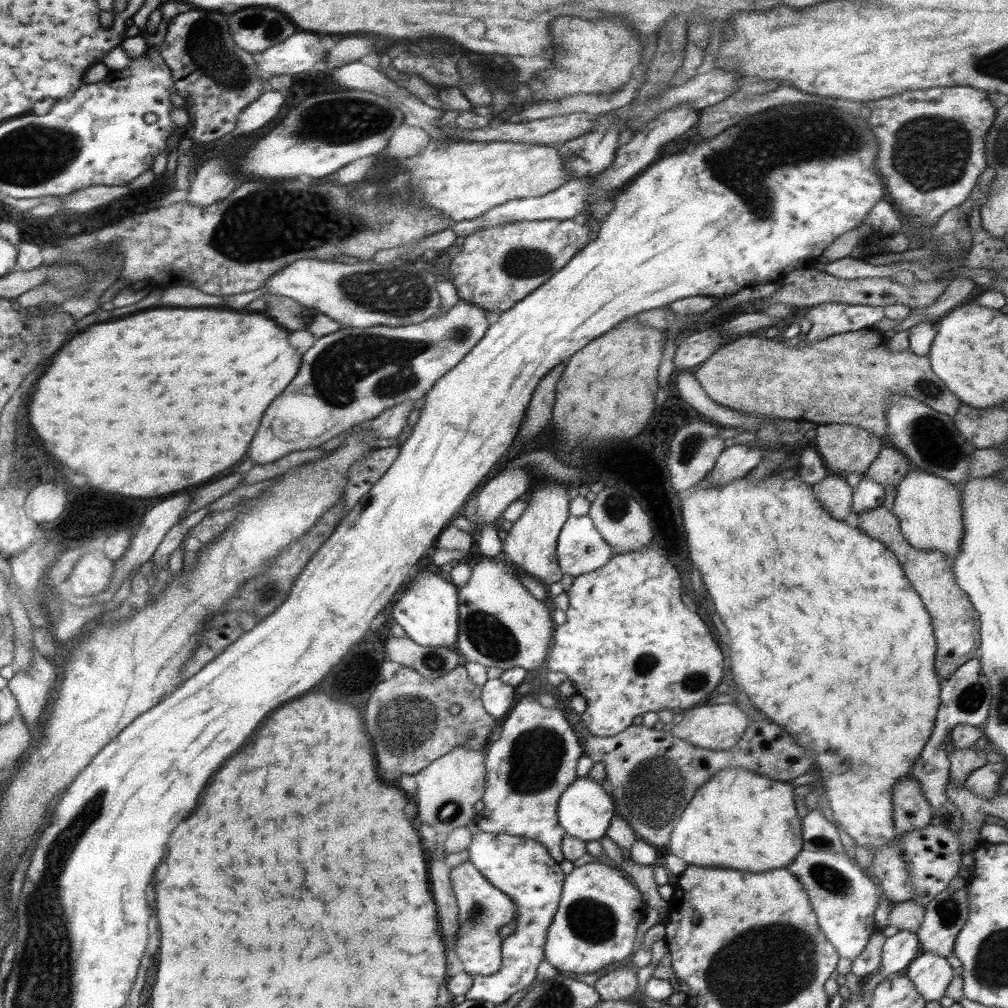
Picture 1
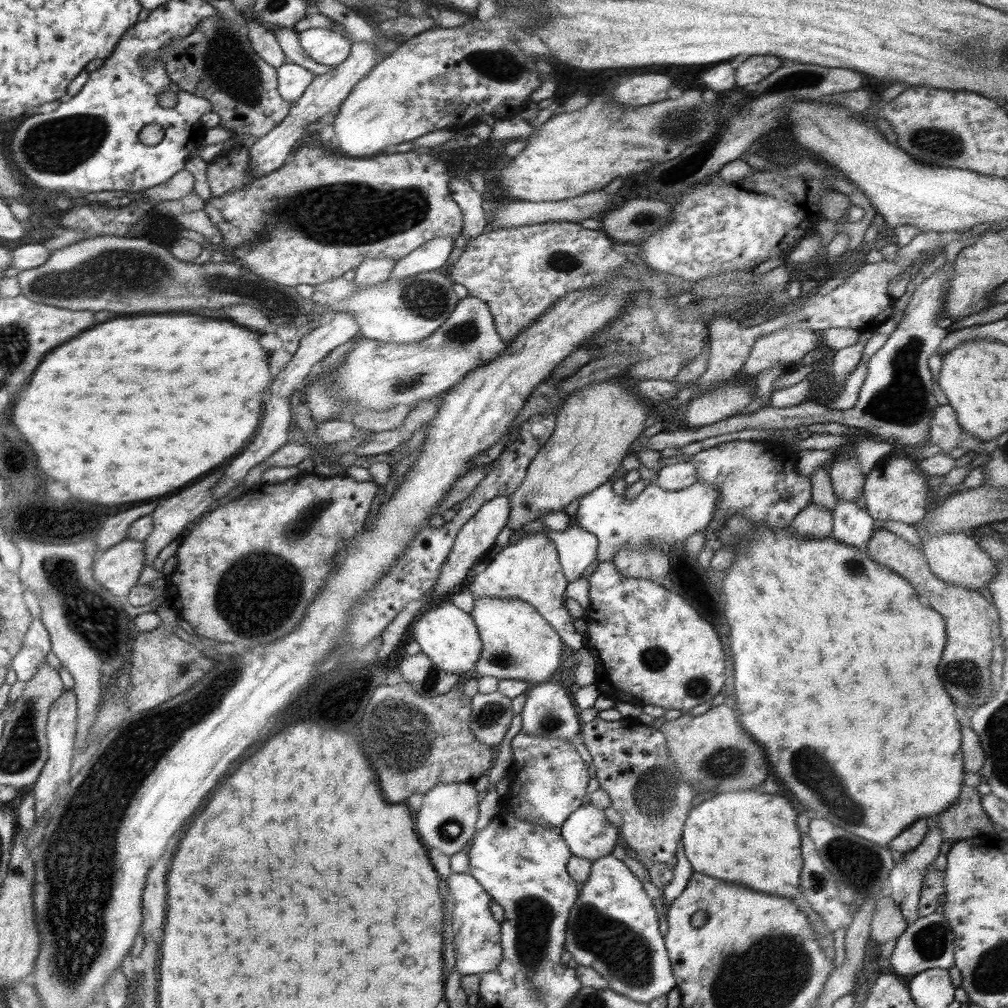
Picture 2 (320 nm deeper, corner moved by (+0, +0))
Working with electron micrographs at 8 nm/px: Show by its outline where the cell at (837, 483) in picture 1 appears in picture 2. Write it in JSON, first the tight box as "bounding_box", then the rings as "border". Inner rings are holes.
{"bounding_box":[787,502,833,538],"border":[[[811,502],[801,510],[787,526],[793,532],[805,538],[829,537],[833,529],[833,514],[830,510],[820,508]]]}

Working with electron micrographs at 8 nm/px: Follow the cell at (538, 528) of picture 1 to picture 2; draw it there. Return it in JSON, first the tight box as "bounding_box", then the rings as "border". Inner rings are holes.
{"bounding_box":[466,530,586,652],"border":[[[545,530],[534,533],[521,533],[521,539],[515,544],[507,544],[494,558],[490,559],[488,568],[481,574],[476,575],[473,579],[466,583],[466,587],[470,589],[475,599],[478,597],[490,597],[492,599],[518,599],[532,605],[536,611],[544,617],[544,620],[556,630],[560,636],[567,652],[578,652],[586,647],[586,639],[579,634],[574,627],[573,618],[568,614],[565,602],[565,589],[568,585],[566,577],[562,573],[561,562],[555,542],[548,538]]]}

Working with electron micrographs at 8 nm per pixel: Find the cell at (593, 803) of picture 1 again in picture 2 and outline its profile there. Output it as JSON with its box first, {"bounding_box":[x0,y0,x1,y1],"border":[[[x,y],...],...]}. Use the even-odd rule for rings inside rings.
{"bounding_box":[560,805,620,861],"border":[[[580,805],[560,827],[572,855],[589,861],[611,855],[620,839],[619,829],[608,821],[604,809]]]}

